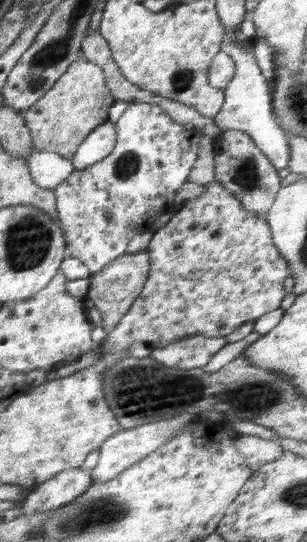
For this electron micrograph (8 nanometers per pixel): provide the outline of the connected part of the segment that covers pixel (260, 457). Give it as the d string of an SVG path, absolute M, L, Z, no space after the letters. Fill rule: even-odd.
M243 435L236 437L234 445L244 455L248 465L258 469L261 465L269 464L282 456L282 446L276 440L263 439L254 435Z

